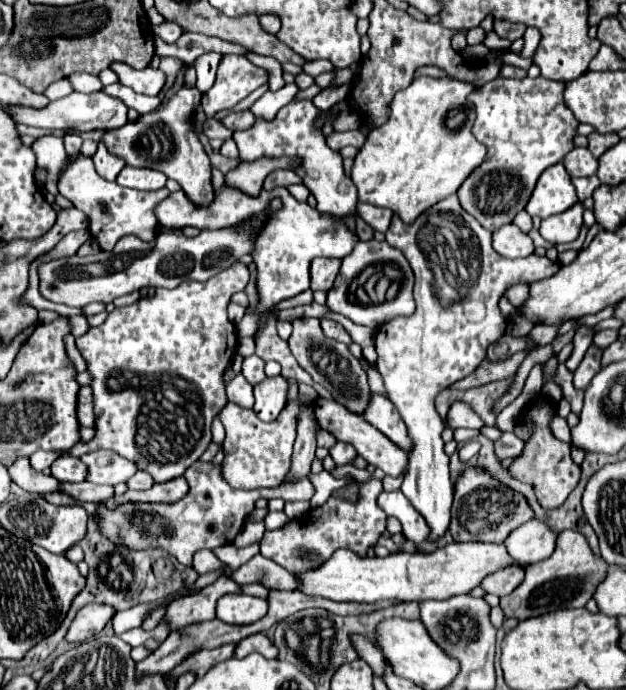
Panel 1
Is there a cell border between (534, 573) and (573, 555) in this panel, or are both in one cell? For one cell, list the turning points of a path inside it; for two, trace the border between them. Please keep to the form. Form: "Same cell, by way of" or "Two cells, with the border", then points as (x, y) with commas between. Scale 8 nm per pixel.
Same cell, by way of (554, 568)

